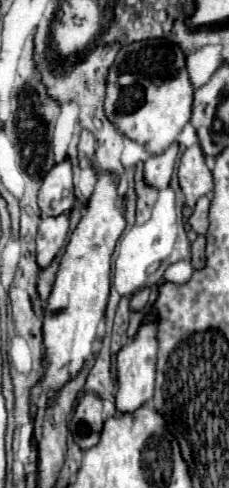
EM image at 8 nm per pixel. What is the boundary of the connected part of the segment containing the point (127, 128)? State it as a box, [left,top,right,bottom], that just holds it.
[104,39,194,155]

